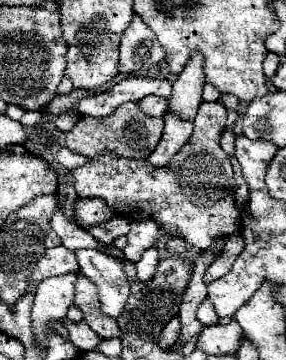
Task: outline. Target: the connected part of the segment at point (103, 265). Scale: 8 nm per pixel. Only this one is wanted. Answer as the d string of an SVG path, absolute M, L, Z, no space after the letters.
M77 250L75 254L81 266L81 274L87 276L99 290L101 312L113 320L119 320L131 296L123 260L99 250Z

